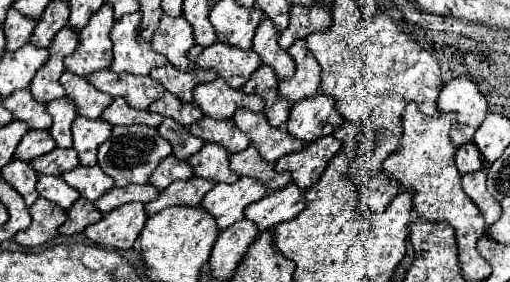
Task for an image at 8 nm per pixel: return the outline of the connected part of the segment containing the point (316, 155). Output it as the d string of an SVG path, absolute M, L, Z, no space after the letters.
M334 136L318 138L318 142L306 144L304 150L298 154L286 154L286 158L280 158L274 168L278 172L288 170L292 174L292 182L302 188L310 188L318 182L320 174L328 166L330 158L340 152L340 142Z

